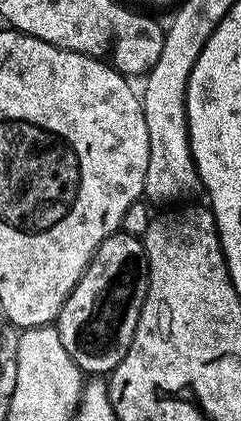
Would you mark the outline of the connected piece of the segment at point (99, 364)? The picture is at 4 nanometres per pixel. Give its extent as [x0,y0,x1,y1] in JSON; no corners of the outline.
[54,231,148,375]

